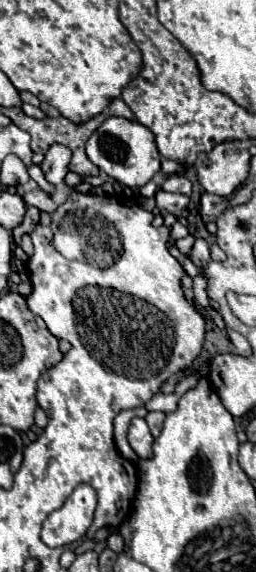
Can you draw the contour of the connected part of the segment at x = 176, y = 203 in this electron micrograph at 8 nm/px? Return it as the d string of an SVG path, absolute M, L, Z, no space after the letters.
M159 189L159 191L155 193L155 201L157 201L157 207L159 207L161 211L169 211L171 215L175 215L175 217L181 221L181 219L183 219L181 213L183 213L183 209L187 207L189 197L187 197L187 195L179 195L179 193L167 193L167 191Z

